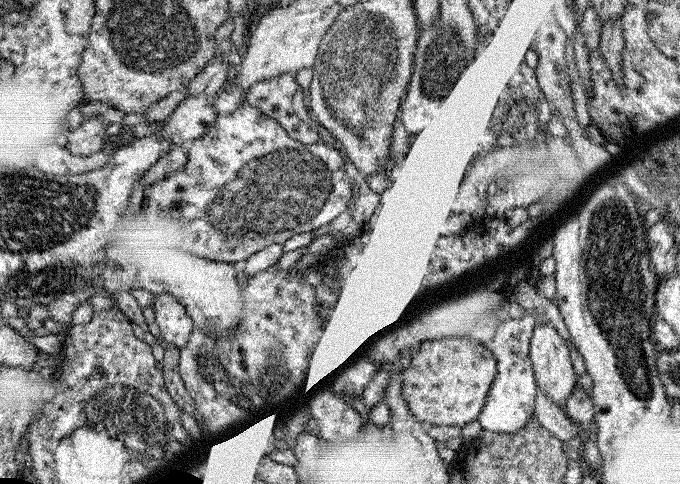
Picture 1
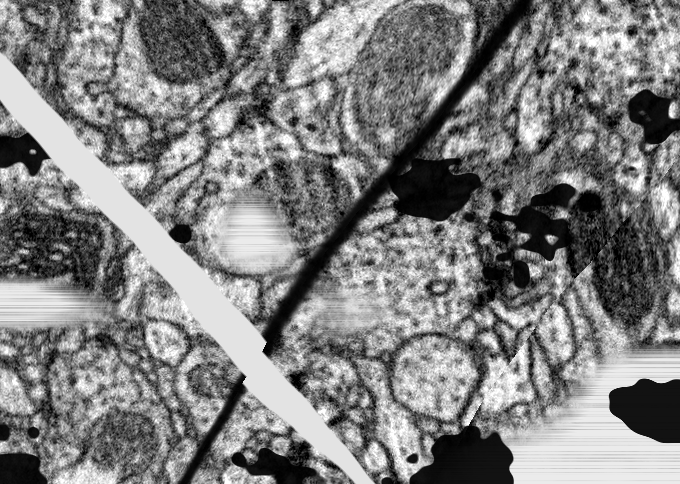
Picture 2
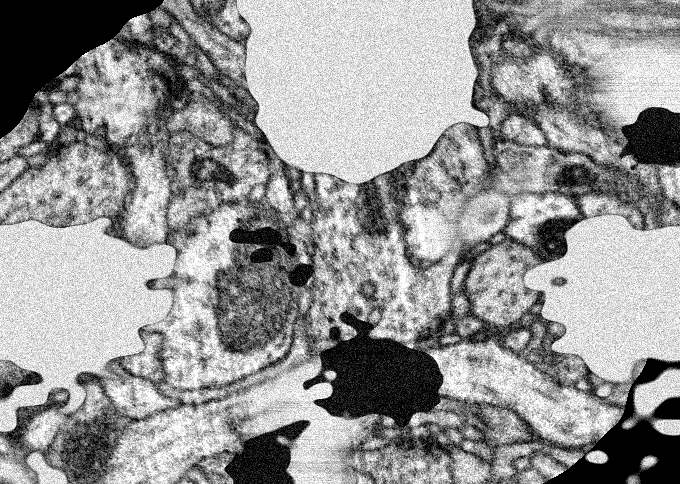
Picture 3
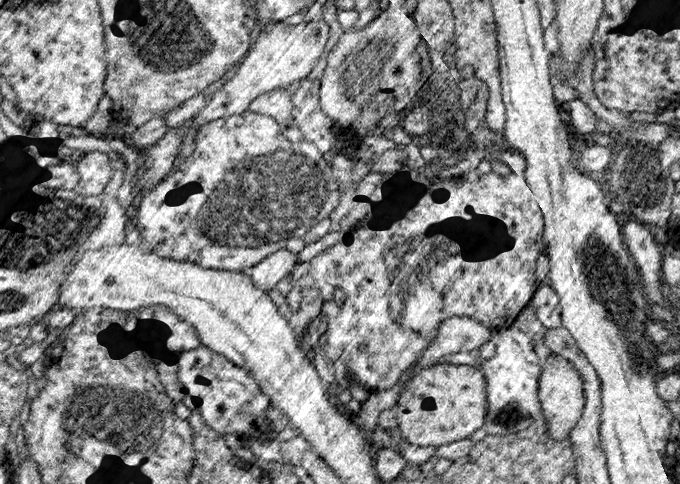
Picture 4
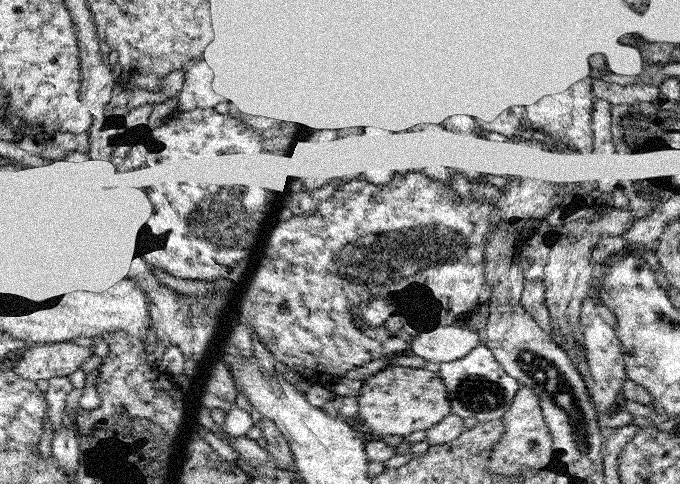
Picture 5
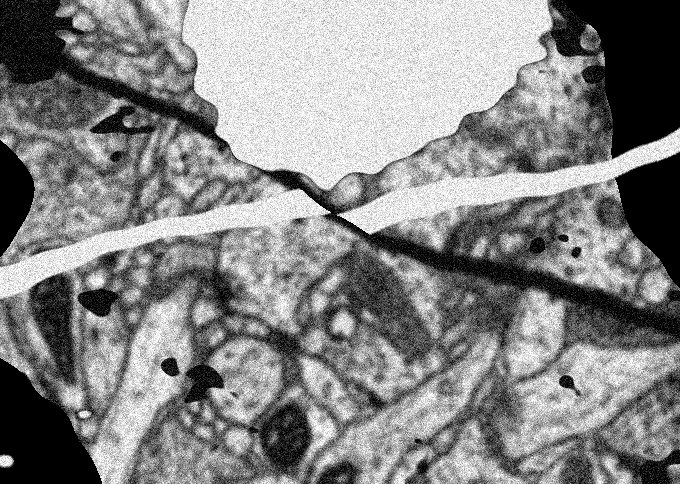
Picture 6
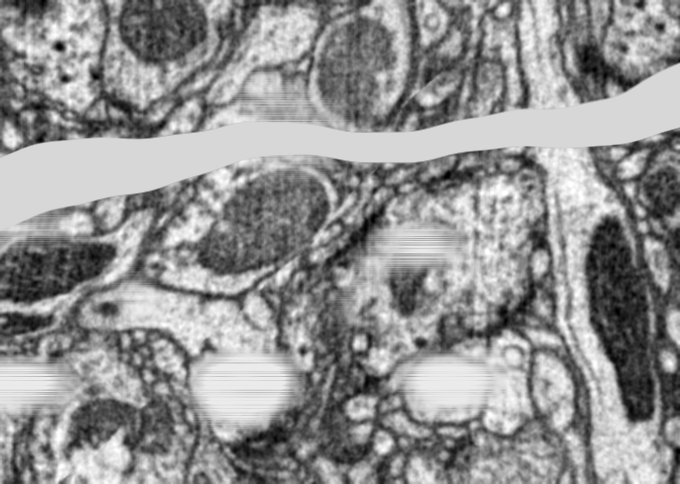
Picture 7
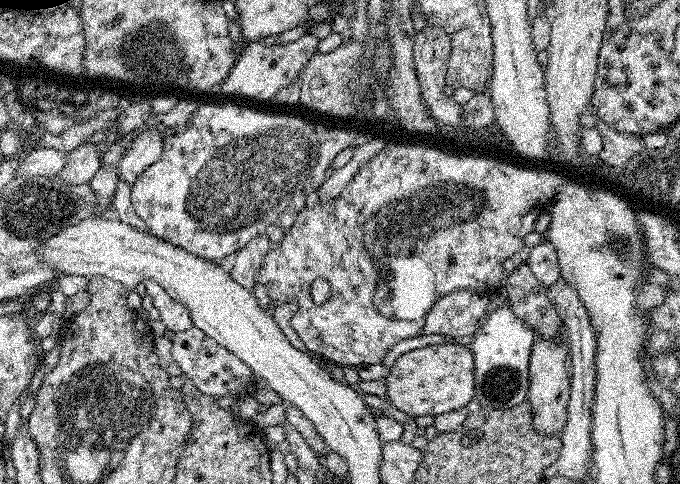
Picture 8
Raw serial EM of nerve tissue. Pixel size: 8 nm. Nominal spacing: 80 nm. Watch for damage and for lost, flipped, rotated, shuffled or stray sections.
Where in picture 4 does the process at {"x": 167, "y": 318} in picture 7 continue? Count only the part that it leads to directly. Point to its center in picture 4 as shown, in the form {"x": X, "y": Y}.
{"x": 237, "y": 320}

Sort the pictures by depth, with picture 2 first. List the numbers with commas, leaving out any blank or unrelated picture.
2, 1, 7, 4, 8, 3, 5, 6

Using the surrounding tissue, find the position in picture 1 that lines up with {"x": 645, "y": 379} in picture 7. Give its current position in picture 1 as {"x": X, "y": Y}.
{"x": 643, "y": 361}

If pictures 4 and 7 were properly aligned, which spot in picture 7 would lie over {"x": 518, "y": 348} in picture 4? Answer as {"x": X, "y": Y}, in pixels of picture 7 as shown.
{"x": 512, "y": 347}

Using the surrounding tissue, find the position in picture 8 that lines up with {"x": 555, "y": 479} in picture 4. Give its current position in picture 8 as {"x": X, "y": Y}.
{"x": 544, "y": 465}

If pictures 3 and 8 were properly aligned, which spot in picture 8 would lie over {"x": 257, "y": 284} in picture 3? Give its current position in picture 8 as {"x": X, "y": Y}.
{"x": 244, "y": 176}

